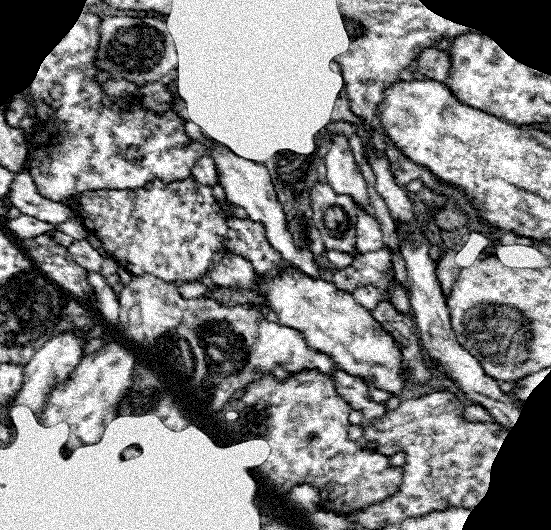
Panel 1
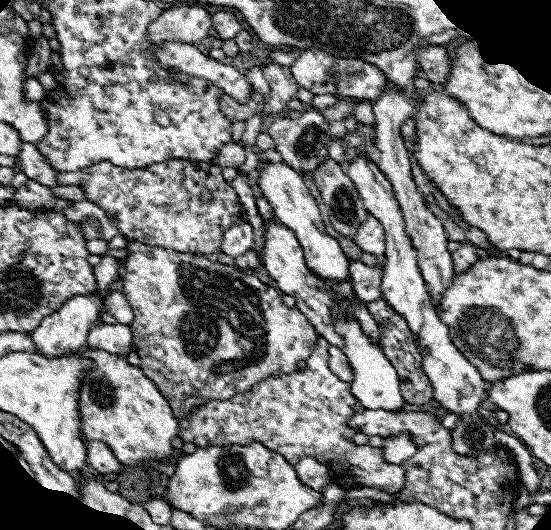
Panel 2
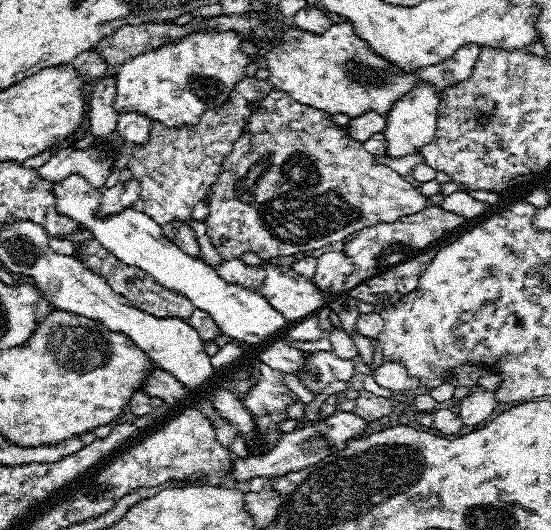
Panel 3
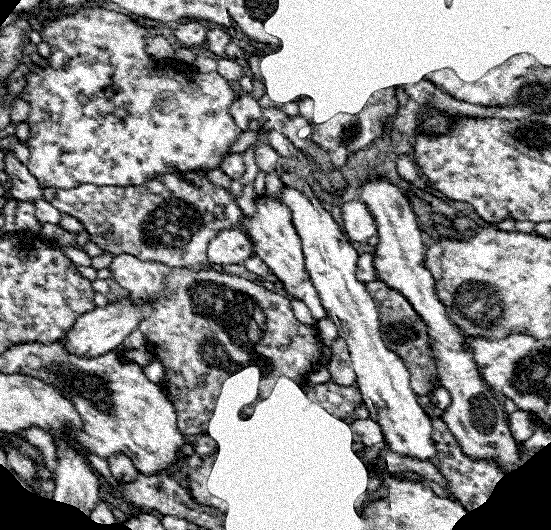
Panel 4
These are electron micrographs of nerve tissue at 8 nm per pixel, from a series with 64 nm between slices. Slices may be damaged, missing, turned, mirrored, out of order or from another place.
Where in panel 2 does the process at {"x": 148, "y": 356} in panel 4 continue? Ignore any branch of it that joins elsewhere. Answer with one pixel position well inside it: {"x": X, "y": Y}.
{"x": 117, "y": 338}

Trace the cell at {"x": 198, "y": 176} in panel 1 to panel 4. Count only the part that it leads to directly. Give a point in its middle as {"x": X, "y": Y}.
{"x": 232, "y": 164}

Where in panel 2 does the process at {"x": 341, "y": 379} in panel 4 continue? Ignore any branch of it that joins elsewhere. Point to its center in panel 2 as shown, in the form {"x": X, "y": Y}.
{"x": 337, "y": 362}

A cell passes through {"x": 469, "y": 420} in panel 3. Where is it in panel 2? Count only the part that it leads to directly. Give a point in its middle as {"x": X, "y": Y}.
{"x": 189, "y": 23}

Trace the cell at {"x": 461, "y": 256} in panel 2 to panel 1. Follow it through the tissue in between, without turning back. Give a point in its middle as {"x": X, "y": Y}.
{"x": 448, "y": 267}

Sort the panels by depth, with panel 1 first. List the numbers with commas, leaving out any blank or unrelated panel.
1, 2, 3, 4

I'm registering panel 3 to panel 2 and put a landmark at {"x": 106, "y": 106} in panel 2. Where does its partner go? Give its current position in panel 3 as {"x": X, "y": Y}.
{"x": 498, "y": 285}

